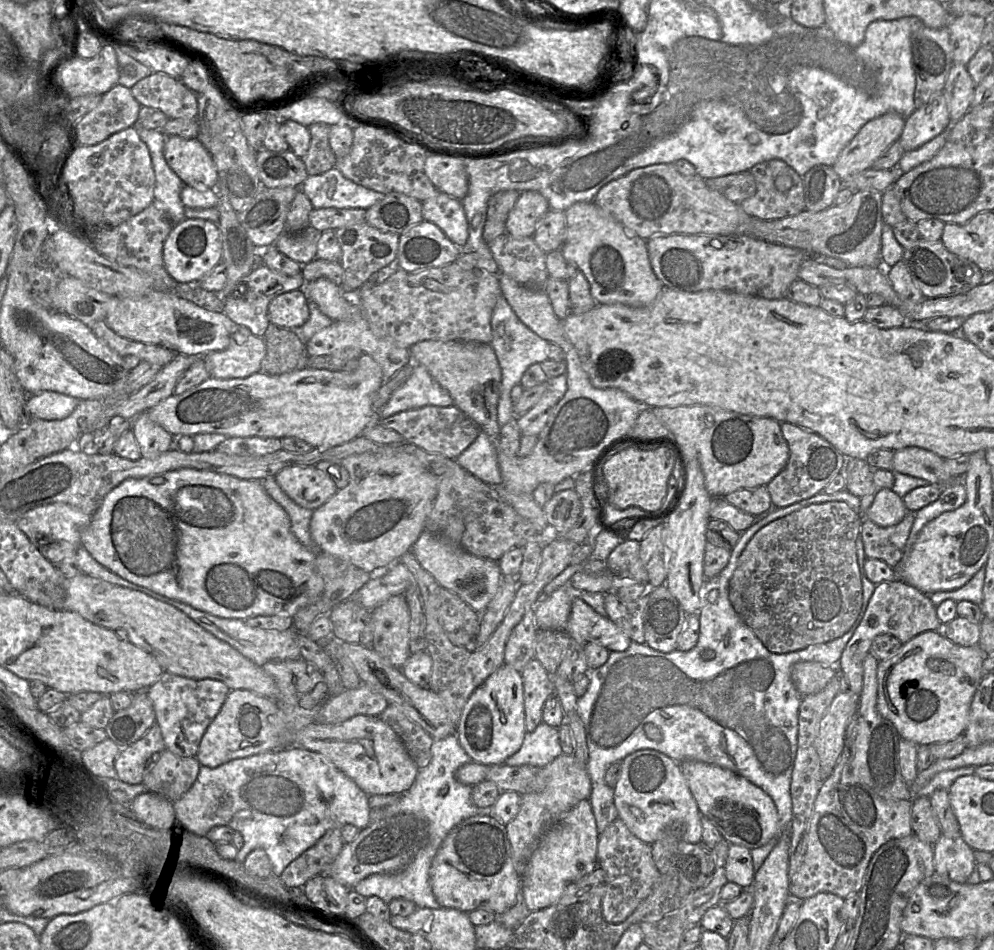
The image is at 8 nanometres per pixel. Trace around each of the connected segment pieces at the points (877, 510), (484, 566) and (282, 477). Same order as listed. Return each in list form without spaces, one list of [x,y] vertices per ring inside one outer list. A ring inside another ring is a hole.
[[[877,489],[875,498],[866,512],[866,519],[881,527],[898,524],[908,513],[903,499],[892,489]]]
[[[424,530],[411,551],[420,565],[436,579],[441,587],[458,595],[478,614],[487,608],[500,588],[503,576],[498,561],[472,555],[437,534]]]
[[[315,466],[286,467],[274,477],[290,499],[299,506],[313,511],[338,491],[336,484]]]

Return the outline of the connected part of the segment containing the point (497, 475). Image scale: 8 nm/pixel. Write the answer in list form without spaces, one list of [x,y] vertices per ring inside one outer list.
[[[483,431],[455,461],[466,471],[491,486],[501,486],[502,476],[497,450],[490,437]]]

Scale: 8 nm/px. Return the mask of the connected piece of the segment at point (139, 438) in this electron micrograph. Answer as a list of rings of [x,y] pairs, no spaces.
[[[146,412],[133,419],[131,431],[134,433],[142,457],[155,458],[173,449],[175,437],[152,421]]]

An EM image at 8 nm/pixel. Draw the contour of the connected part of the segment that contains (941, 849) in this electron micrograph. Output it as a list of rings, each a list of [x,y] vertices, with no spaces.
[[[941,835],[936,844],[933,845],[935,873],[957,883],[967,883],[968,877],[976,867],[974,850],[959,836],[949,838]]]

